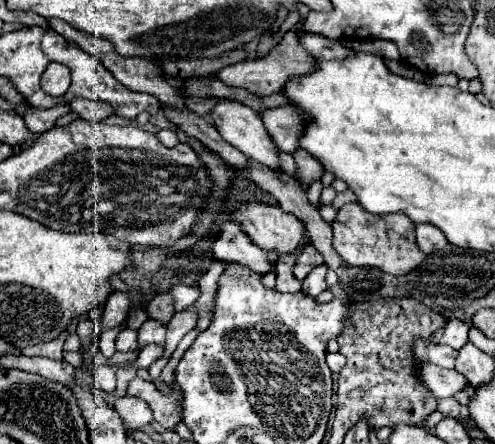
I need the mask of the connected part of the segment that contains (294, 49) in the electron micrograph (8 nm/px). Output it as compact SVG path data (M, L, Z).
M286 32L282 42L270 50L270 54L262 60L252 60L252 62L238 62L238 64L230 64L226 68L222 68L218 72L218 78L228 84L228 86L240 86L240 88L246 88L250 90L252 94L256 96L270 96L270 94L276 94L284 82L288 82L290 76L296 76L296 74L304 74L304 72L310 72L314 68L314 62L312 58L300 48L298 40L296 40L296 34L294 32Z

